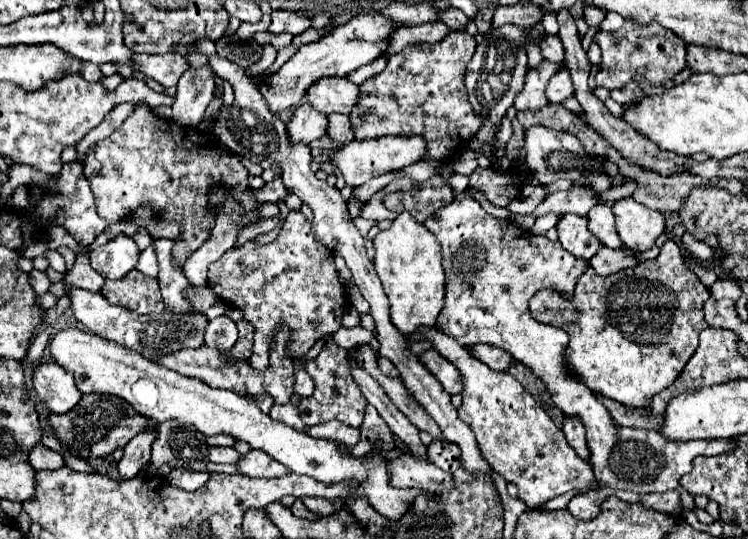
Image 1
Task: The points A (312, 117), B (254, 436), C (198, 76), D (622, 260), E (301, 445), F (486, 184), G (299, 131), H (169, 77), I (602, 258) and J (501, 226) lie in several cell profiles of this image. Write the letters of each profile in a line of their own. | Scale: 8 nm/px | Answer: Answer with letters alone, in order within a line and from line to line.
A G
B E
C
D I
F
H
J

